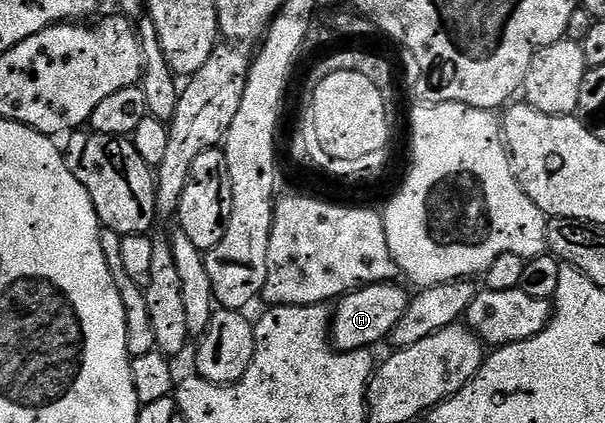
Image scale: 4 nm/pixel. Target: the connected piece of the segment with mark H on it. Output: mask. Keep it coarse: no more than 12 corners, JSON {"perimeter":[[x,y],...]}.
{"perimeter":[[375,282],[330,318],[337,351],[376,348],[406,316],[409,291]]}

